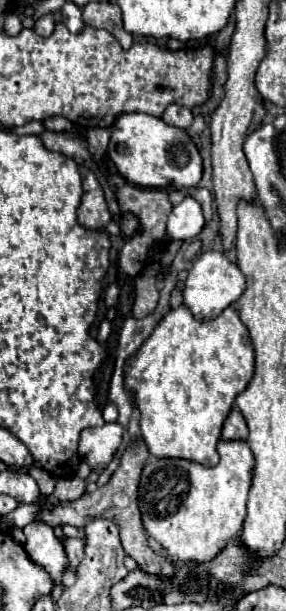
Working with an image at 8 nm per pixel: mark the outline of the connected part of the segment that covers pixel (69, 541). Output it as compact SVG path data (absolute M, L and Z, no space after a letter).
M63 537L61 543L63 543L63 547L67 551L67 557L69 557L69 563L71 563L69 569L75 573L75 567L83 559L83 539L79 539L79 537Z

